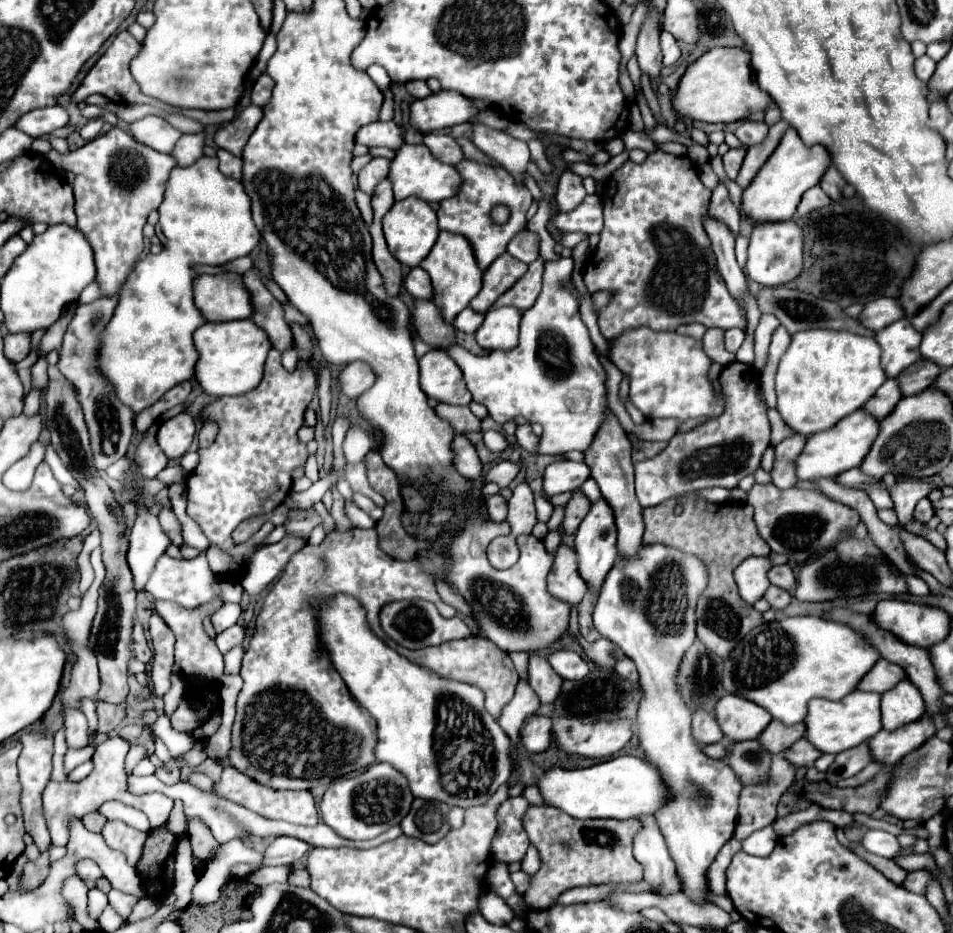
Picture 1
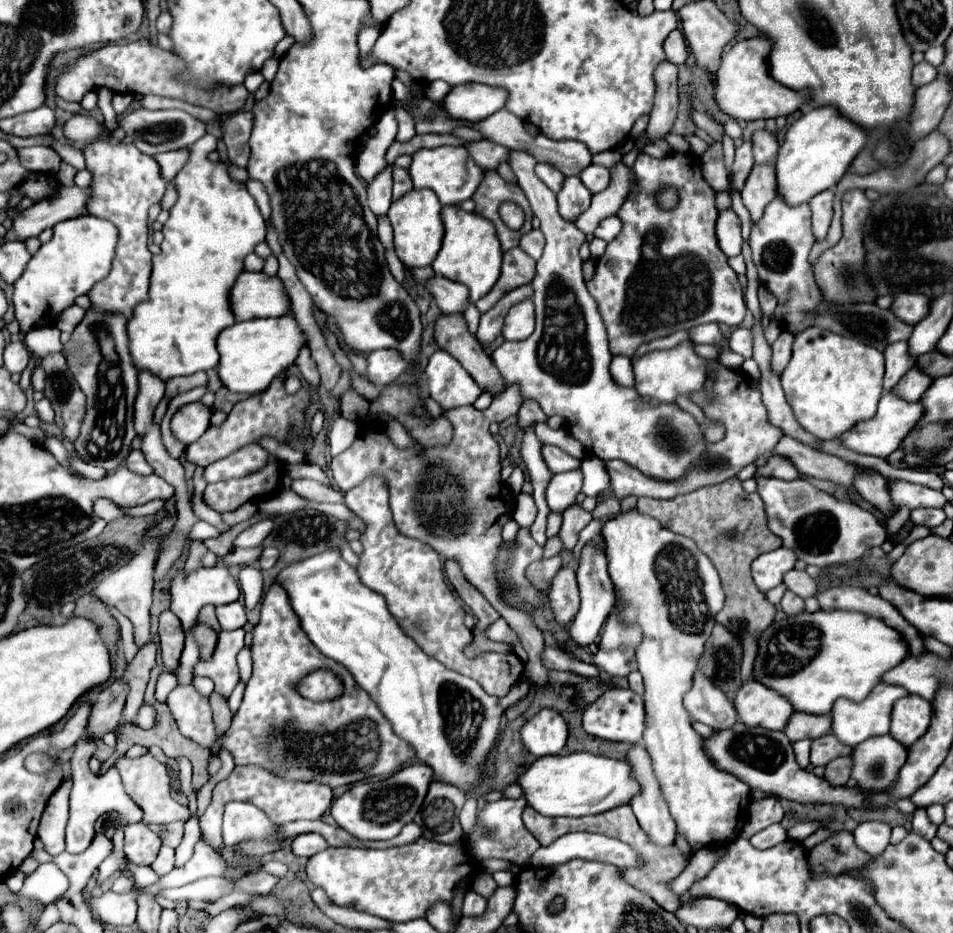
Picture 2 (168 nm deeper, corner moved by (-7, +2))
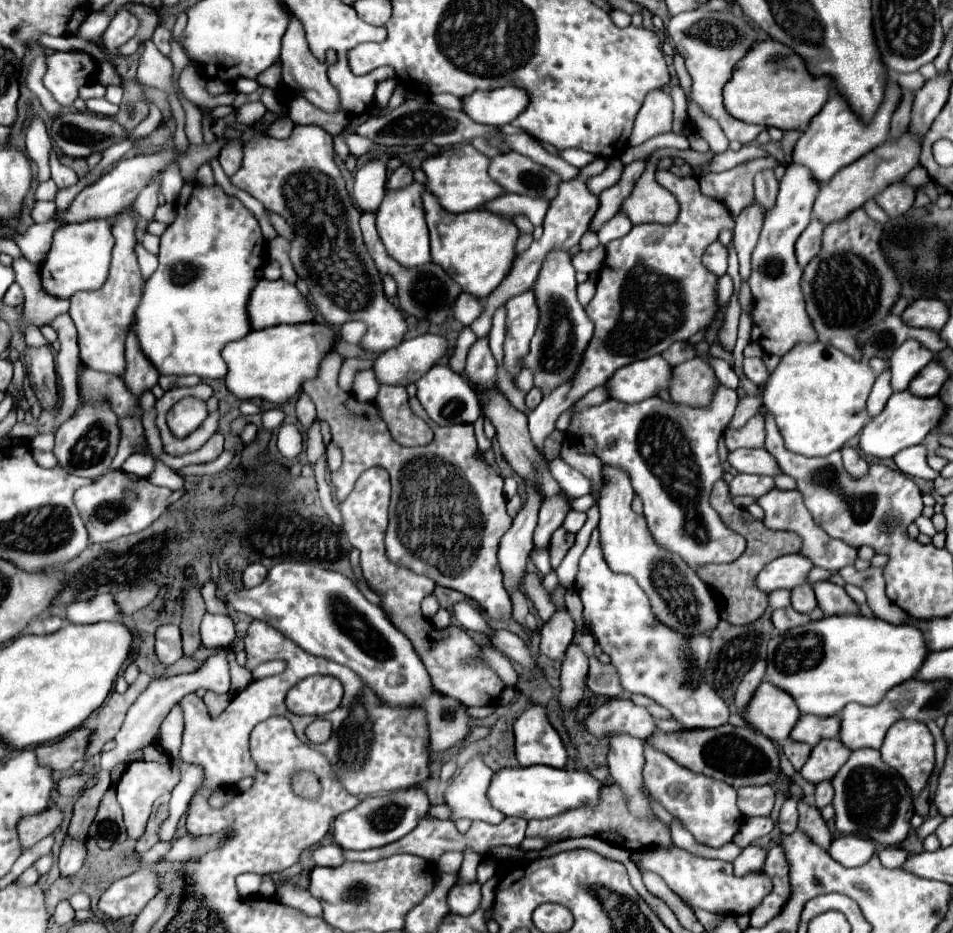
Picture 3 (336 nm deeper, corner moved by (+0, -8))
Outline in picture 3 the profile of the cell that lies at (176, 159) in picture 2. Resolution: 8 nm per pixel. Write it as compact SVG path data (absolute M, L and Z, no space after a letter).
M154 178L154 180L150 180L150 184L142 190L142 194L138 194L138 198L136 198L134 210L136 210L146 222L152 222L154 210L156 210L156 206L158 206L158 192L160 192L160 178Z

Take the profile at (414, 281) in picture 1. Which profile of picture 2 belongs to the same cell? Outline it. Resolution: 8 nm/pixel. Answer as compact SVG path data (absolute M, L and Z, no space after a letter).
M435 276L425 286L437 300L437 306L443 314L461 314L469 306L469 290L465 288L465 284Z

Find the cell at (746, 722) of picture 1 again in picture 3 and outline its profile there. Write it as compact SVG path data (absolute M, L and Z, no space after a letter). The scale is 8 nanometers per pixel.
M762 682L754 696L750 698L746 710L740 716L760 734L768 736L770 740L784 742L794 728L796 720L800 718L798 706L784 690L770 686L770 682Z

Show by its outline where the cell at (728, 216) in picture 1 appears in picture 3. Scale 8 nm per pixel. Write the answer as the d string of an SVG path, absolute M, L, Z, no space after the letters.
M716 240L706 248L702 260L708 270L712 270L716 276L722 276L726 274L726 268L728 268L728 250L720 240Z

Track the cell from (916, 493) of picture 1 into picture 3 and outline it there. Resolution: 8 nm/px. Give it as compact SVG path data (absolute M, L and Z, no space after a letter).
M734 450L728 454L728 462L732 468L744 474L766 474L766 476L778 476L784 474L776 462L774 456L770 456L768 450Z

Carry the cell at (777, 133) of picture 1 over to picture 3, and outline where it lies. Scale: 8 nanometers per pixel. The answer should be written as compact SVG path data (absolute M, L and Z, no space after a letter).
M752 202L746 206L736 218L736 228L734 228L734 244L740 260L740 276L746 280L750 276L750 254L758 242L760 230L762 230L762 220L764 220L764 208L758 202Z

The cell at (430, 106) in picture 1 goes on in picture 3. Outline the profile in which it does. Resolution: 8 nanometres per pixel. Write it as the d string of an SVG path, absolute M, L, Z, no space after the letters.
M498 88L462 98L462 112L480 124L504 126L526 108L526 92L518 88Z

